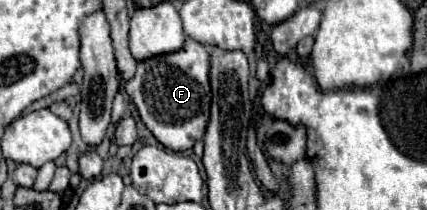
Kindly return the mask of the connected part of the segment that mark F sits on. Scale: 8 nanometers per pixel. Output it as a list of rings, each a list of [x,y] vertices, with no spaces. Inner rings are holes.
[[[187,37],[181,51],[141,61],[135,77],[125,83],[125,91],[137,105],[147,129],[171,151],[189,151],[195,141],[205,135],[211,105],[209,67],[211,61],[207,47]]]

